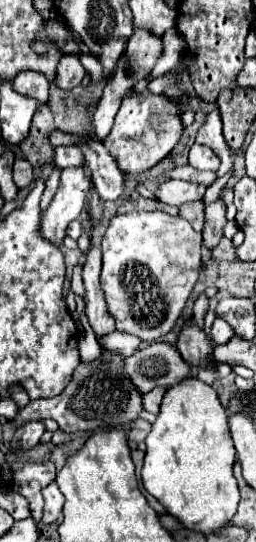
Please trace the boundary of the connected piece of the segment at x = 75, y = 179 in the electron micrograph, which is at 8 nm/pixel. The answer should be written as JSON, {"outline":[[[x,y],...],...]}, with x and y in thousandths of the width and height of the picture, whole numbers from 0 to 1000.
{"outline":[[[242,312],[234,349],[195,382],[156,397],[156,434],[211,456],[242,456],[266,411],[313,400],[352,341],[328,312]]]}

